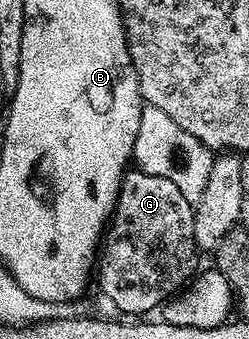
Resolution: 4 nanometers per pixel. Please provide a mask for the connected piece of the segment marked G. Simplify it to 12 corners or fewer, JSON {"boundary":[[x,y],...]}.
{"boundary":[[124,175],[95,267],[123,311],[194,277],[194,207],[169,179]]}

